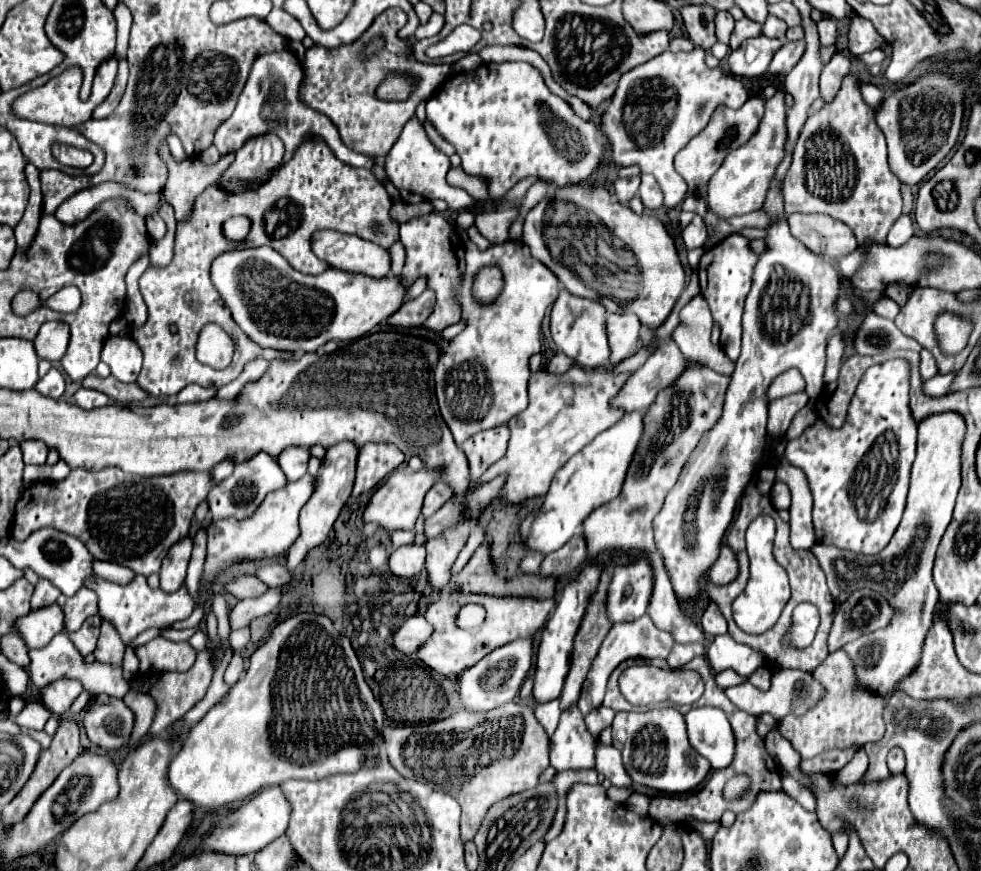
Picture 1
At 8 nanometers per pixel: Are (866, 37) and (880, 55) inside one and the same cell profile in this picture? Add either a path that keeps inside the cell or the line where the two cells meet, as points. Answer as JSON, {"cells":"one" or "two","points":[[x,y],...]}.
{"cells":"two","points":[[858,57],[859,55],[863,55],[863,53],[869,53],[869,51],[874,51],[875,49],[881,48]]}

